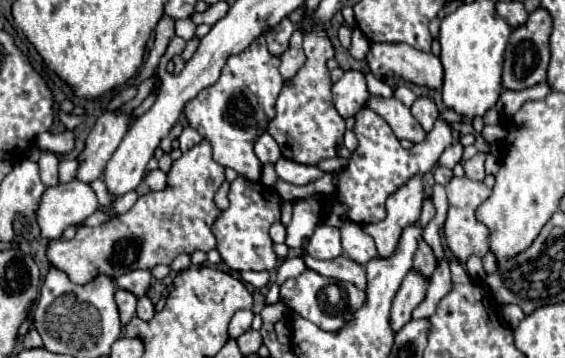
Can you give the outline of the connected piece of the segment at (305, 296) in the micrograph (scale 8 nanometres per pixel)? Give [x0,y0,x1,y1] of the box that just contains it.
[280,269,364,331]

